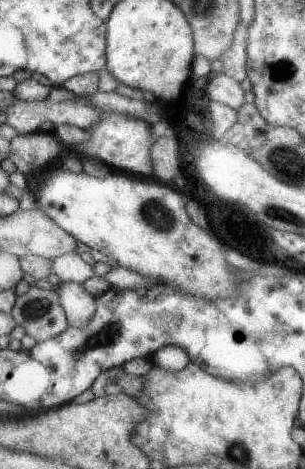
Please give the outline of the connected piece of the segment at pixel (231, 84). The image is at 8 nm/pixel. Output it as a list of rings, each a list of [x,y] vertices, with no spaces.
[[[210,74],[203,90],[211,101],[217,101],[237,110],[243,106],[243,90],[236,80],[225,74]]]

